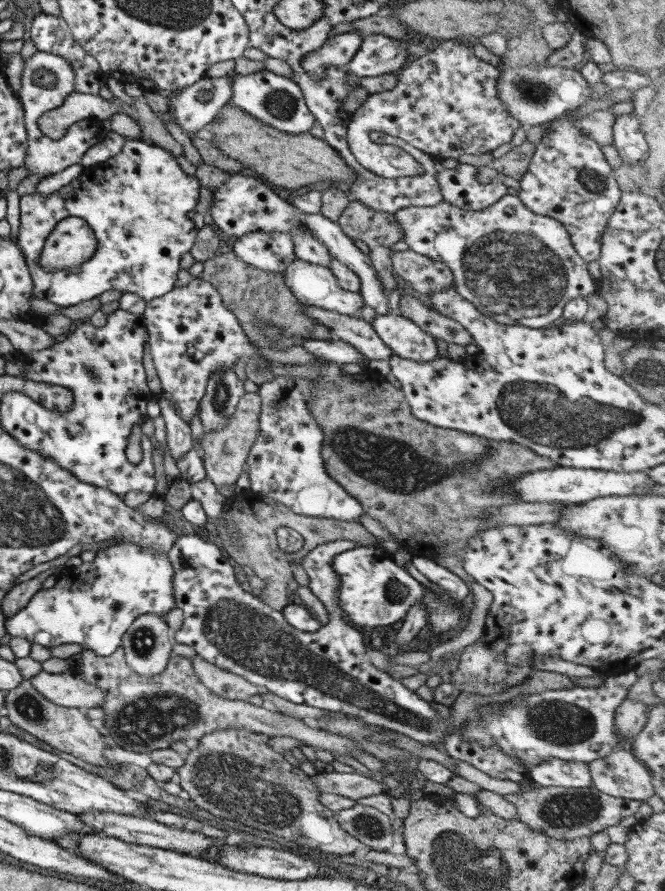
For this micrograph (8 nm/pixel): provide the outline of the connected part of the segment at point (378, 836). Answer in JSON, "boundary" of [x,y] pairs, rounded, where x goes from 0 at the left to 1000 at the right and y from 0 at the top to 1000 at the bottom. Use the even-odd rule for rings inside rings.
{"boundary":[[[535,902],[529,907],[505,911],[508,925],[526,938],[568,956],[582,955],[594,946],[589,934],[589,916],[565,907]]]}

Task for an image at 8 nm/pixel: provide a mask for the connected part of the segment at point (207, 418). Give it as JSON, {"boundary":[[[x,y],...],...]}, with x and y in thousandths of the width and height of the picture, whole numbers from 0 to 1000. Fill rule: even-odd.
{"boundary":[[[347,413],[323,418],[311,429],[308,446],[299,453],[299,468],[308,485],[323,485],[344,475],[359,449],[370,442],[367,428]]]}

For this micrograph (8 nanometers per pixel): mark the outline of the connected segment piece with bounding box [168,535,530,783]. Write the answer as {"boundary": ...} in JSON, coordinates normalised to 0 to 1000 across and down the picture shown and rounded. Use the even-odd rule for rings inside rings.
{"boundary":[[[298,600],[272,602],[262,609],[262,614],[253,621],[253,627],[262,639],[262,675],[265,682],[271,682],[277,690],[274,703],[260,710],[265,722],[283,723],[298,733],[301,738],[316,743],[328,750],[364,759],[376,768],[382,768],[398,777],[411,777],[430,786],[445,790],[460,790],[484,797],[511,798],[528,805],[543,806],[547,810],[567,814],[577,818],[609,824],[632,834],[654,833],[668,834],[671,846],[735,869],[740,873],[752,875],[770,875],[785,878],[795,873],[797,863],[786,859],[786,853],[758,846],[747,835],[737,838],[725,838],[713,831],[699,831],[690,819],[675,819],[674,808],[662,809],[659,799],[647,791],[647,788],[629,782],[626,778],[605,769],[603,764],[592,762],[586,756],[565,751],[549,732],[549,725],[541,708],[535,708],[523,697],[517,697],[519,690],[508,679],[511,669],[510,646],[502,643],[498,631],[502,624],[511,620],[538,615],[541,611],[523,606],[493,608],[472,615],[456,625],[454,634],[463,644],[463,659],[469,660],[477,668],[484,669],[486,678],[496,696],[475,709],[454,709],[436,703],[423,686],[408,684],[394,678],[380,666],[368,664],[352,645],[349,631],[340,629],[331,615],[322,609],[304,606]]]}

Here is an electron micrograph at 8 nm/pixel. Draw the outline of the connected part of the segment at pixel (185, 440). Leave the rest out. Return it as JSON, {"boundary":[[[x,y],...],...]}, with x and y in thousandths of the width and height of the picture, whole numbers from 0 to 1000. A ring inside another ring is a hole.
{"boundary":[[[248,441],[236,446],[242,458],[242,466],[247,468],[250,478],[250,492],[259,514],[265,517],[277,512],[286,504],[292,503],[286,477],[274,471],[260,457],[260,450],[248,444]]]}

